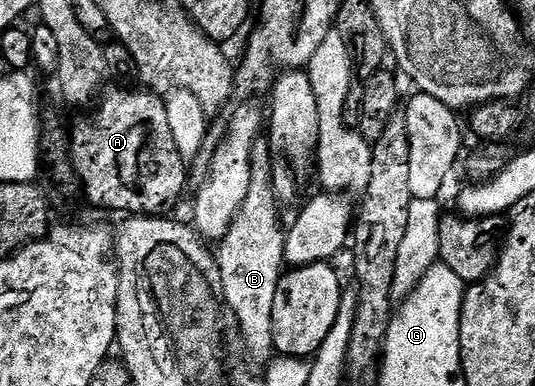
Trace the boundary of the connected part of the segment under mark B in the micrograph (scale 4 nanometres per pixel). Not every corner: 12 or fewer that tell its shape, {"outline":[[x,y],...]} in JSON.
{"outline":[[256,141],[245,203],[217,245],[226,308],[260,367],[284,270],[273,150]]}

